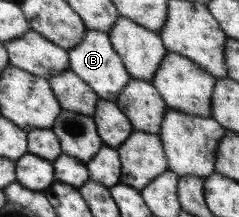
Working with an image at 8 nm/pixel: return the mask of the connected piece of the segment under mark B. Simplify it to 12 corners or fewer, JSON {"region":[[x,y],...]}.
{"region":[[86,30],[69,70],[97,98],[116,102],[131,76],[108,35]]}

